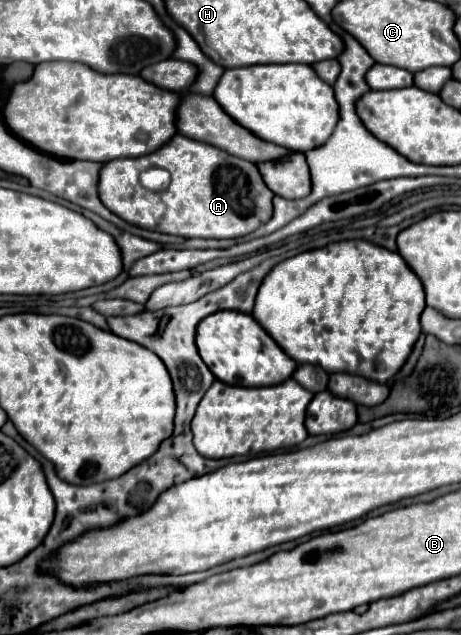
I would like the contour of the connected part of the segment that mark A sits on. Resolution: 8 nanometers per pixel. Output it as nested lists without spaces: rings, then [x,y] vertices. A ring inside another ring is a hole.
[[[174,135],[162,149],[138,159],[114,159],[102,165],[98,187],[102,203],[126,223],[166,235],[210,233],[210,237],[202,239],[236,239],[272,217],[274,193],[266,187],[254,163],[184,135]],[[148,167],[162,167],[172,175],[168,189],[154,193],[140,185],[138,175]]]

